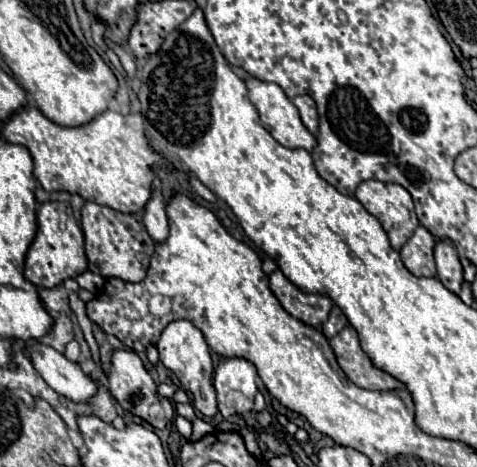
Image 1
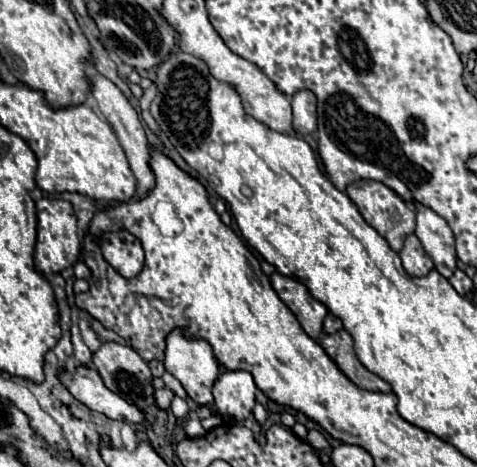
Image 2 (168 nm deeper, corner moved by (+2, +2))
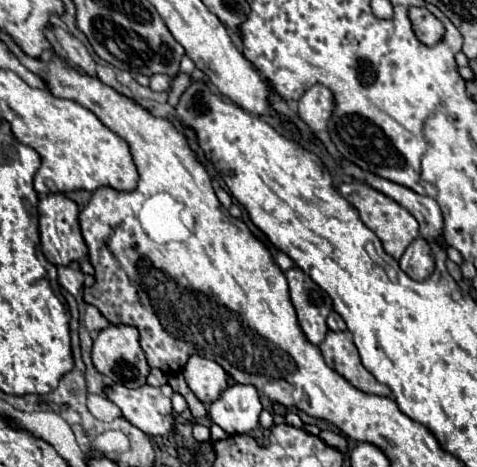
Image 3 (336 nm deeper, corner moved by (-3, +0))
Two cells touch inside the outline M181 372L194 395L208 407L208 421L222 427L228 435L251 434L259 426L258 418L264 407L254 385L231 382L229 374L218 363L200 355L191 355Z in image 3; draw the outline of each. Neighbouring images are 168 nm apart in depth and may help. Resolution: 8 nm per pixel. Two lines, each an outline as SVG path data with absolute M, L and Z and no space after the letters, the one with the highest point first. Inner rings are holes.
M191 355L181 372L188 387L207 407L211 406L231 383L229 374L226 374L218 363L200 355Z
M231 382L220 397L208 407L208 421L222 427L228 435L251 434L259 426L258 418L264 408L261 398L254 385Z

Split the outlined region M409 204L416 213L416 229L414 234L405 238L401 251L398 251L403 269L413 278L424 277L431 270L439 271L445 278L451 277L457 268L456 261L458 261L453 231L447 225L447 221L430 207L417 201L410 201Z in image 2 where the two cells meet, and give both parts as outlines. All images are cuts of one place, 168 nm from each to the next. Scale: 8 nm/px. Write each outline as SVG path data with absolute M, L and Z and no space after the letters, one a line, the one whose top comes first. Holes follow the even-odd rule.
M410 201L409 204L416 213L414 234L431 257L434 270L439 271L445 278L451 277L458 261L453 231L447 225L447 221L430 207L417 201Z
M411 234L405 238L404 245L398 253L403 269L405 269L407 274L413 276L413 278L424 277L431 270L434 270L431 257L425 252L421 241L419 241L415 234Z

